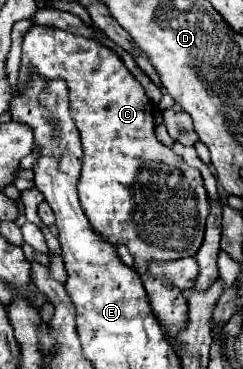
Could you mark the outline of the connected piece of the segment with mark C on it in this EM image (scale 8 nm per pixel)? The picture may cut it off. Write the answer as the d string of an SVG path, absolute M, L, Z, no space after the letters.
M33 25L29 31L23 33L23 53L21 53L21 69L19 69L19 85L25 85L31 81L33 75L39 75L43 77L45 81L53 81L53 79L63 79L69 87L69 103L71 103L71 115L75 117L75 125L79 129L79 135L81 135L81 143L83 143L83 171L81 171L81 207L89 219L89 223L93 225L93 229L97 233L101 233L103 237L109 237L109 241L113 245L127 245L133 259L135 259L135 269L139 271L143 283L145 283L145 291L149 295L149 301L151 301L151 307L153 307L153 313L157 315L159 323L165 327L165 335L169 339L169 343L175 347L173 343L173 335L185 327L185 321L187 321L187 299L183 297L183 291L181 289L175 289L169 281L161 281L161 279L155 279L155 277L149 277L147 273L147 263L151 259L157 259L157 261L169 261L169 259L179 259L179 257L187 257L187 255L195 255L201 247L201 241L203 241L203 235L205 235L205 219L207 219L207 213L209 213L209 201L207 201L207 191L203 187L203 177L197 169L189 167L171 147L165 147L161 141L157 141L155 137L155 121L153 121L153 103L151 99L145 95L145 89L141 87L141 83L129 73L129 69L125 67L125 63L119 59L119 55L115 51L111 51L109 47L101 45L97 39L89 39L89 37L81 37L81 35L75 35L75 33L69 33L69 31L63 31L63 29L55 29L55 27L41 27L41 25Z

